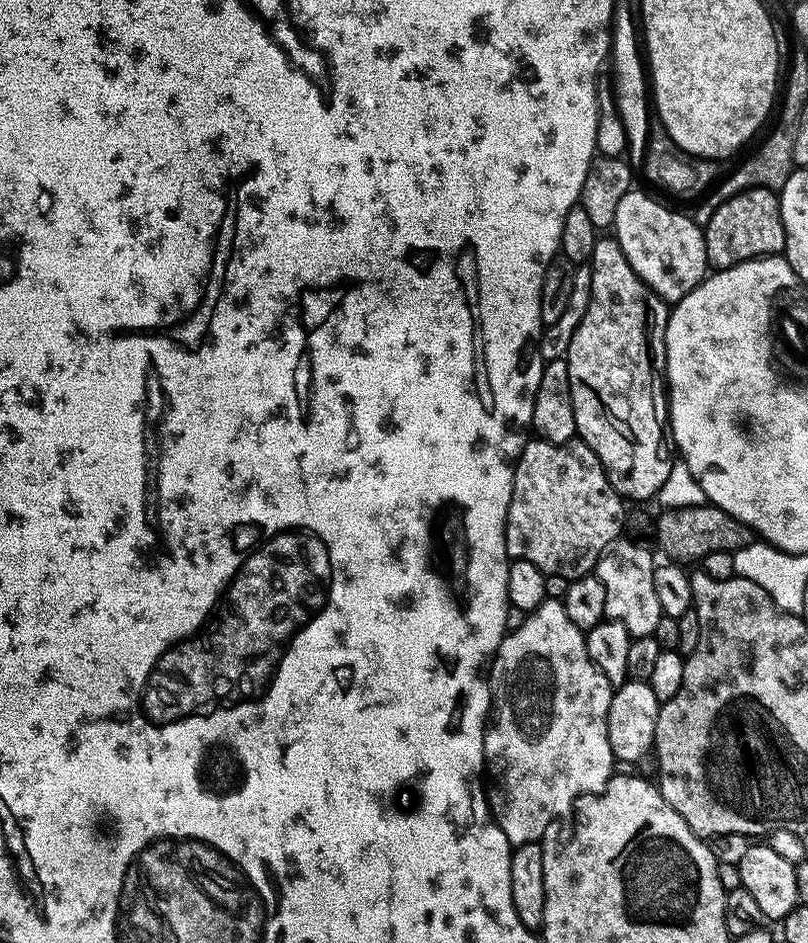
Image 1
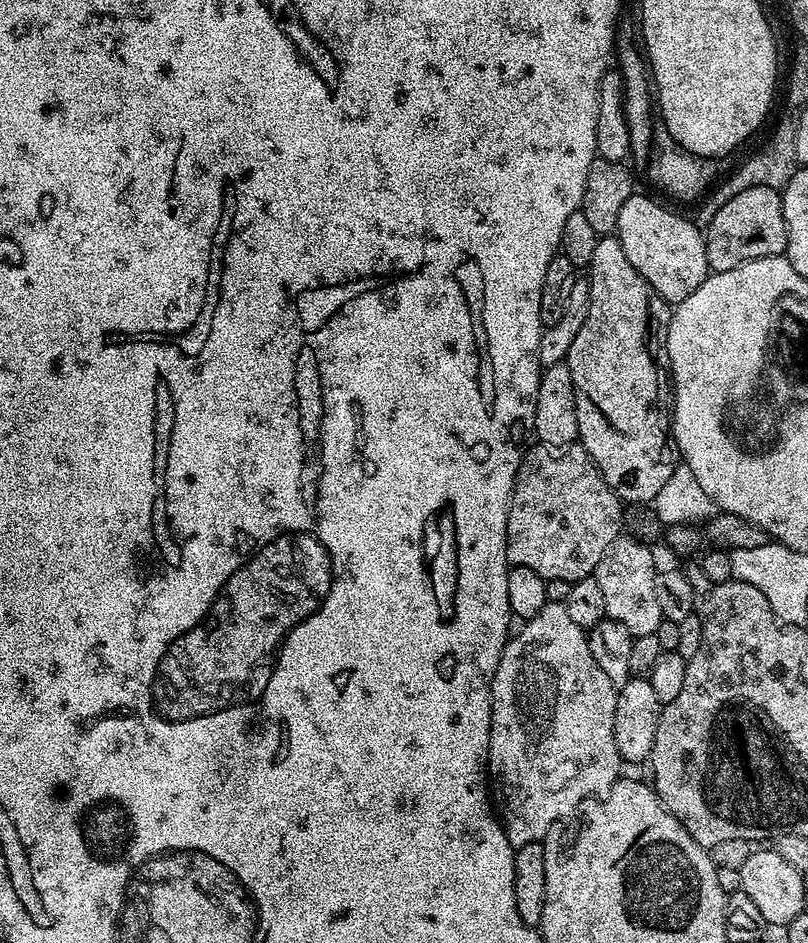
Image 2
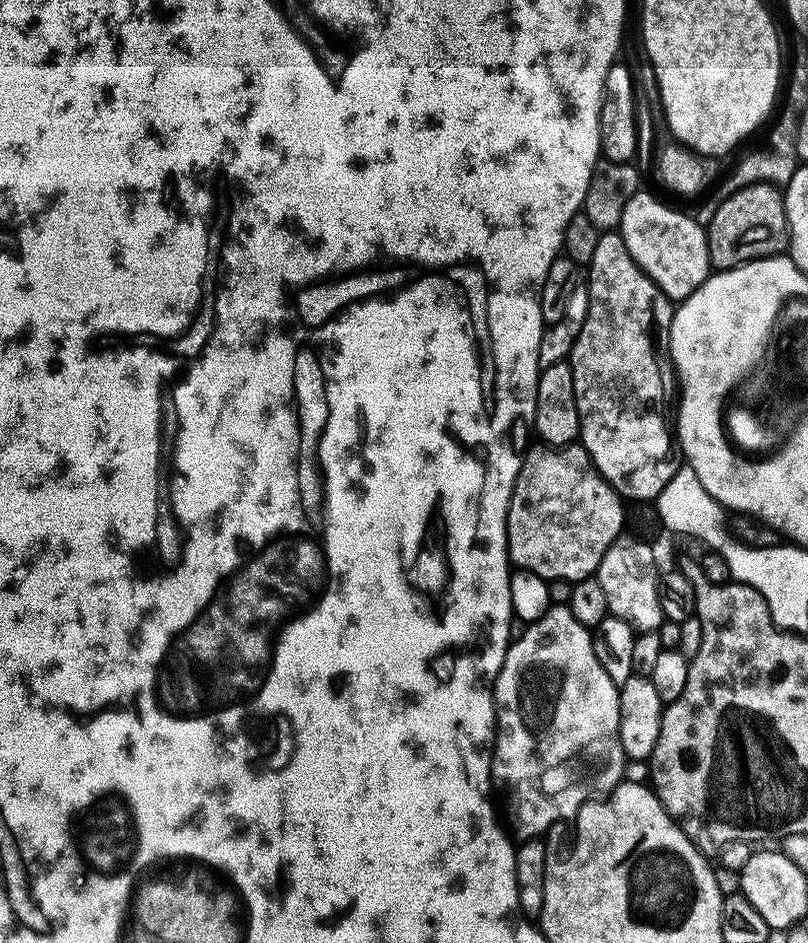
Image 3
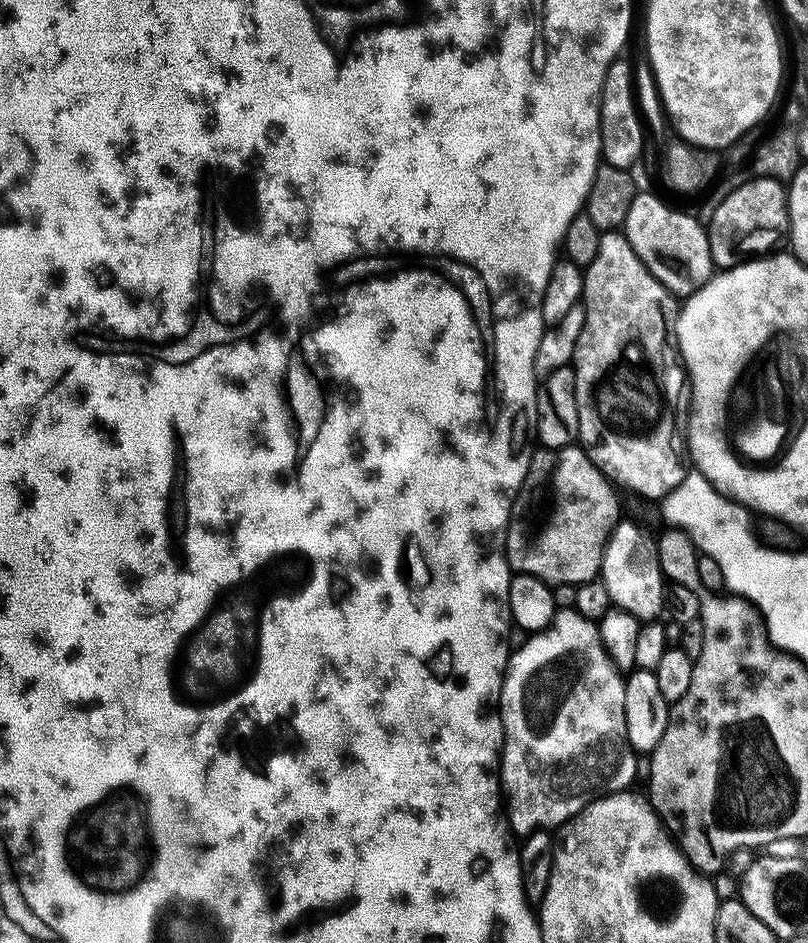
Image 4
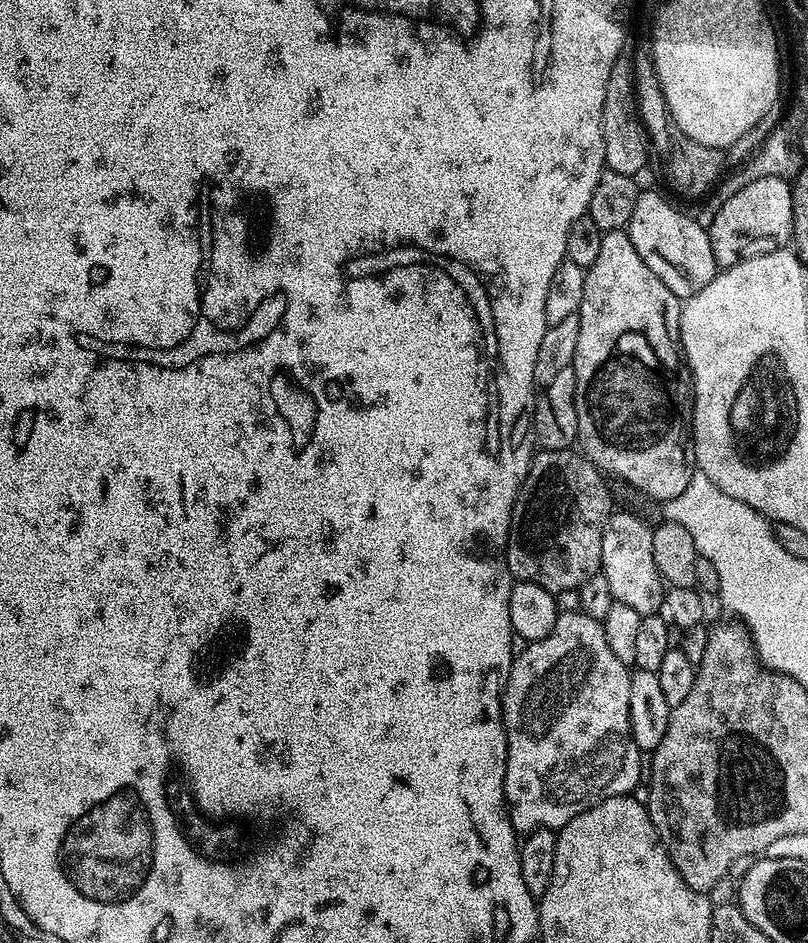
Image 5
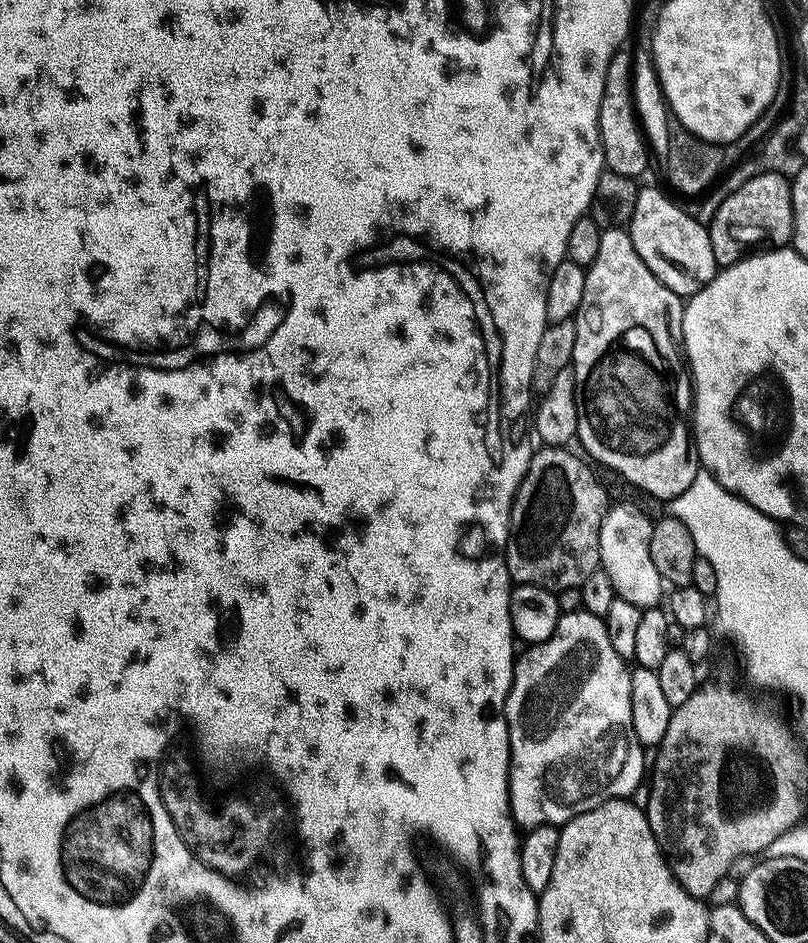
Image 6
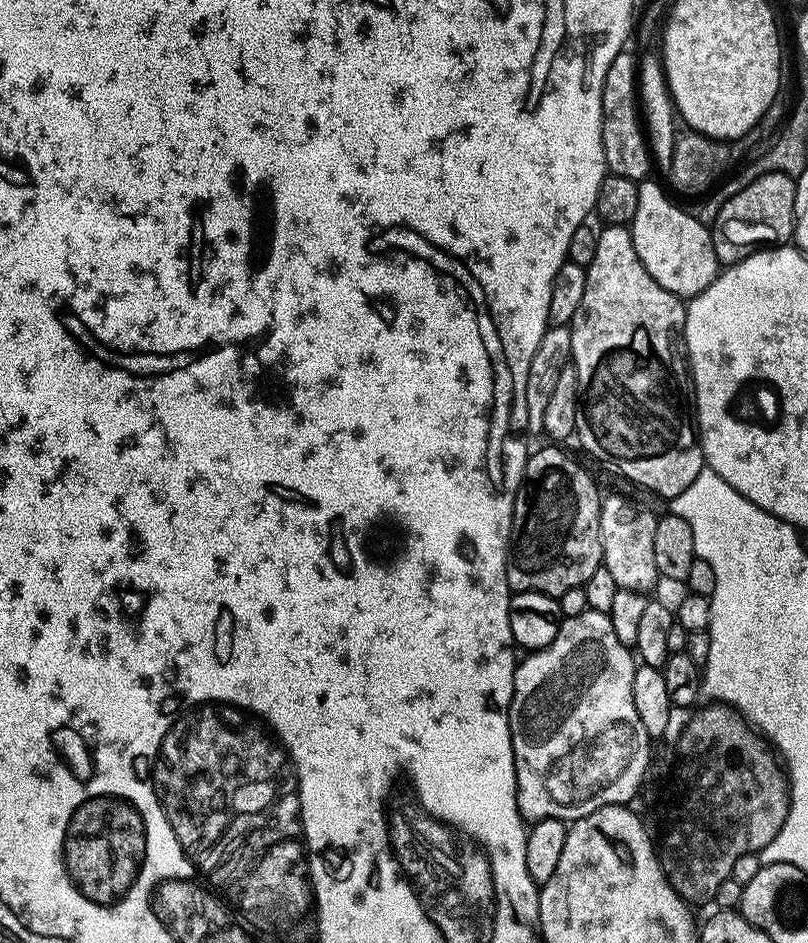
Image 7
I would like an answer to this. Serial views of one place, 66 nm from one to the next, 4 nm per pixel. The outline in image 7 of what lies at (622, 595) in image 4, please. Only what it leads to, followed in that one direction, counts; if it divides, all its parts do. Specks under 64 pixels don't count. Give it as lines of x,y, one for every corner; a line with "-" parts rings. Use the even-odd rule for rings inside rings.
624,496
603,497
600,506
600,541
604,555
603,568
610,570
617,588
651,593
656,580
661,579
658,566
654,566
654,526
657,517
651,516

